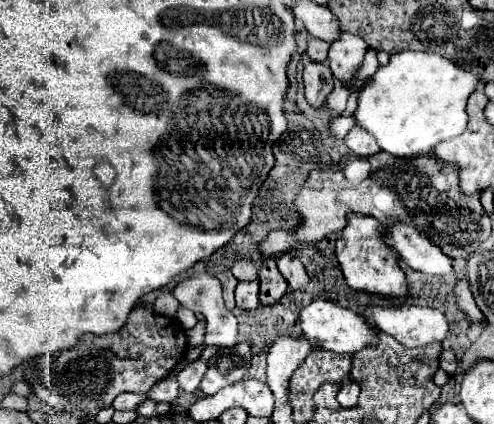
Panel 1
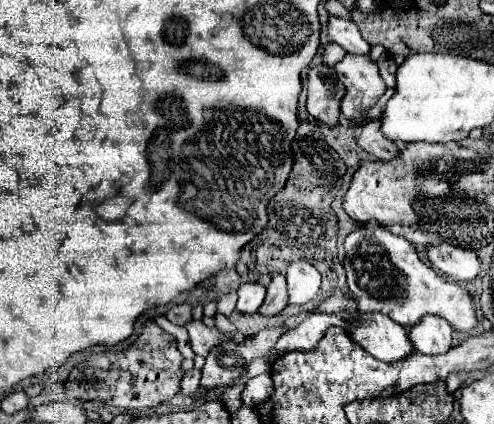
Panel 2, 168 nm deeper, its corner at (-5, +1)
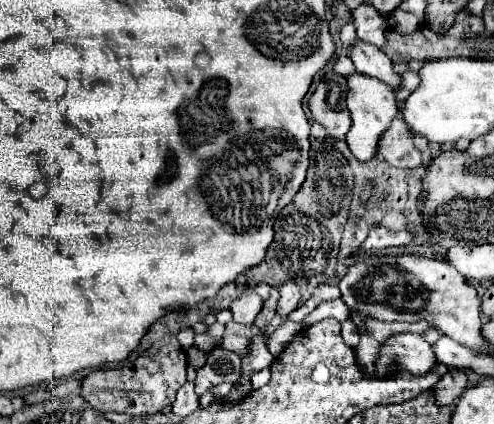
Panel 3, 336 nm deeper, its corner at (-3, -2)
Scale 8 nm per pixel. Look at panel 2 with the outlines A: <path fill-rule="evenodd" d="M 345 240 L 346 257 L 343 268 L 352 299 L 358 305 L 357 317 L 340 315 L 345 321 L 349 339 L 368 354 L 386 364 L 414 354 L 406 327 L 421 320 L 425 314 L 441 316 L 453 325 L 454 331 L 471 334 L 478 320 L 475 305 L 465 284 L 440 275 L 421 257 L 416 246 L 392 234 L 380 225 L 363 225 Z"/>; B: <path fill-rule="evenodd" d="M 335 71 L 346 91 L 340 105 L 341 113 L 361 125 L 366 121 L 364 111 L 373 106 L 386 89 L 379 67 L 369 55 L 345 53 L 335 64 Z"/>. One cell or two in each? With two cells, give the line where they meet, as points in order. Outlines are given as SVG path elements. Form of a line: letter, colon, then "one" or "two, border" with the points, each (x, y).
A: two, border (358, 311), (380, 311), (405, 327)
B: one

